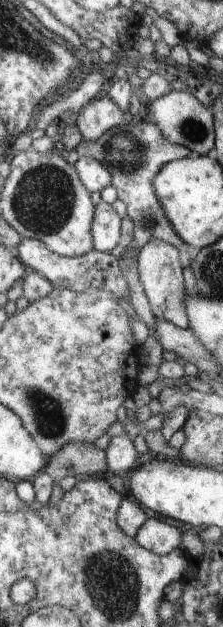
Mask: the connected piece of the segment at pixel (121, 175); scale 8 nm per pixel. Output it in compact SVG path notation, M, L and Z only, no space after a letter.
M143 116L138 117L137 121L123 126L113 126L105 134L99 136L93 142L82 140L77 146L79 156L91 156L97 162L101 162L111 174L111 185L117 190L118 198L127 206L127 216L133 222L133 240L125 248L125 252L135 254L149 242L149 240L161 240L165 244L171 244L179 250L181 266L189 268L191 262L197 256L199 249L191 247L177 236L175 228L167 219L167 214L155 194L153 180L159 174L159 170L169 162L194 156L189 148L179 146L169 142L169 138L155 126L153 122L148 122Z

